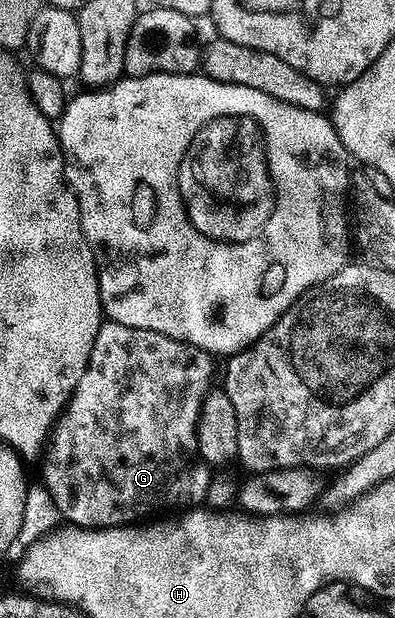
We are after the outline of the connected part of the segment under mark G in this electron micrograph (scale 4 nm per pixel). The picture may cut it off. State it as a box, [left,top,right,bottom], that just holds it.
[41,321,217,529]

